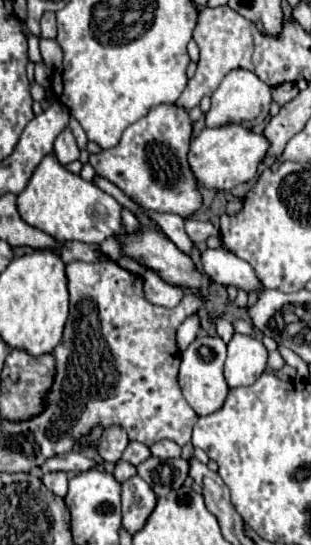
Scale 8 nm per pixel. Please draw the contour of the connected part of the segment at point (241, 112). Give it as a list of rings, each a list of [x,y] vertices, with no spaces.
[[[235,69],[231,71],[217,91],[211,95],[211,109],[207,113],[207,127],[221,127],[227,123],[241,123],[247,127],[257,127],[263,123],[263,119],[269,115],[271,105],[271,87],[265,85],[255,73],[247,69]]]

